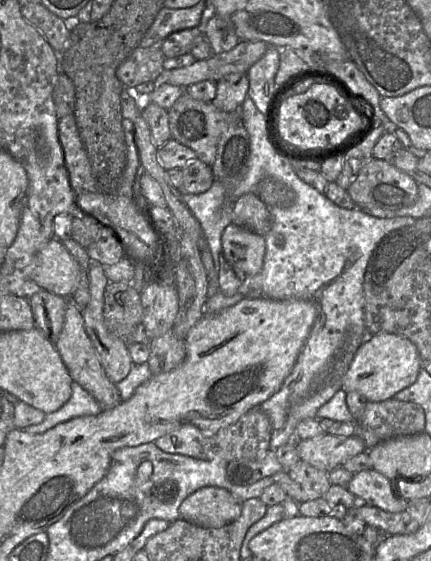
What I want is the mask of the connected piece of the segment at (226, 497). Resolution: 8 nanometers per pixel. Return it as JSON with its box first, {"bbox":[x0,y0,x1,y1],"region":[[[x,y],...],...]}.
{"bbox":[179,486,243,528],"region":[[[206,486],[190,494],[179,507],[179,518],[206,528],[223,527],[236,520],[243,501],[227,489]]]}

